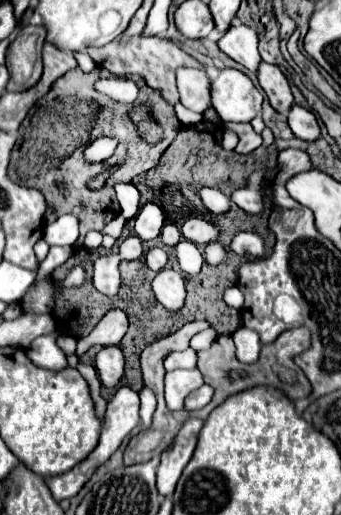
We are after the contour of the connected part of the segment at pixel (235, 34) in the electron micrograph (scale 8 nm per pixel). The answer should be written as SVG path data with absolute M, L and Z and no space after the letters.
M234 24L218 40L218 46L220 46L220 50L226 56L230 56L232 60L236 60L238 64L242 64L244 68L248 68L250 72L254 72L254 74L258 72L258 66L262 62L260 52L258 52L258 36L248 26Z

